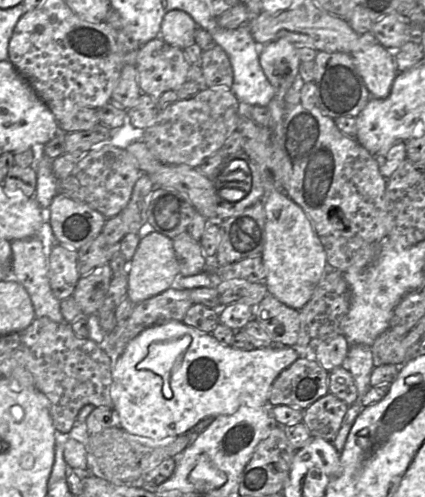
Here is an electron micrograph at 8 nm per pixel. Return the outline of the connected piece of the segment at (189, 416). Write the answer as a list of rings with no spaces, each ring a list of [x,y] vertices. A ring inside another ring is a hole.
[[[182,321],[149,327],[132,339],[114,359],[110,394],[115,423],[129,433],[131,439],[145,446],[169,444],[205,418],[231,415],[241,406],[269,406],[274,380],[298,357],[296,350],[286,345],[272,345],[252,351],[240,350],[224,345],[211,333],[187,326]],[[163,382],[168,382],[170,386],[171,399],[163,396]]]

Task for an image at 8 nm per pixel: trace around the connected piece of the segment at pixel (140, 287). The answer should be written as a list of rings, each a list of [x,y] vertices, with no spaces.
[[[157,231],[142,236],[136,252],[127,267],[127,296],[138,304],[173,287],[180,275],[173,240]]]

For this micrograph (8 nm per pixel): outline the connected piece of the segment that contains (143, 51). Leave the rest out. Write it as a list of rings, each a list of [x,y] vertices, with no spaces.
[[[161,37],[146,42],[141,45],[136,60],[138,82],[142,93],[158,99],[168,90],[177,91],[188,80],[190,66],[183,49],[170,45]]]

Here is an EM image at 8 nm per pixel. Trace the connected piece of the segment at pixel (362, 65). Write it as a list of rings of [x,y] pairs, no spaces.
[[[372,40],[350,54],[371,97],[386,98],[398,73],[393,52]]]

